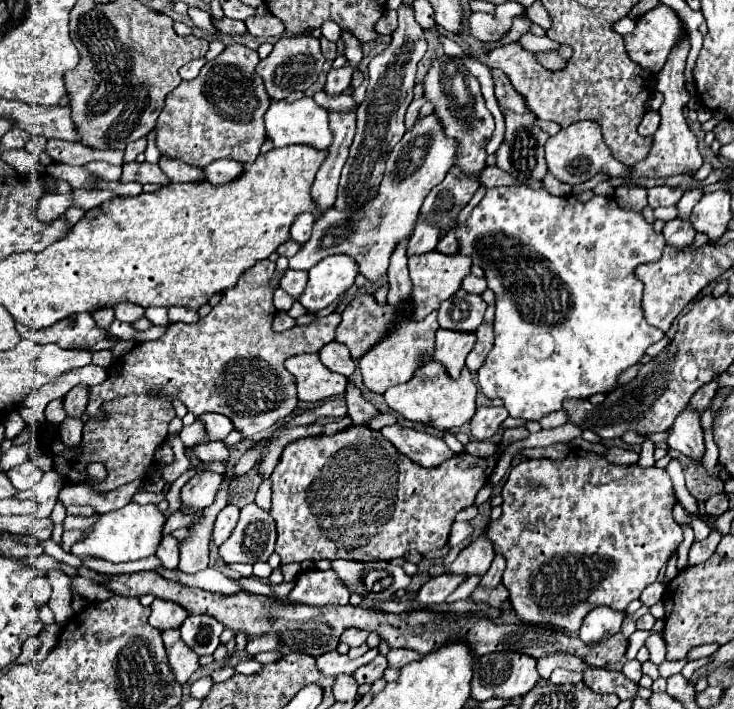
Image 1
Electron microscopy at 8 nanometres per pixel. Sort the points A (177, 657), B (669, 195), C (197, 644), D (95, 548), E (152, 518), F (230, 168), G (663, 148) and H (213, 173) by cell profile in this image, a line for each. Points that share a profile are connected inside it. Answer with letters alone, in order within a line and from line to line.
A
B
C
D E
F H
G

